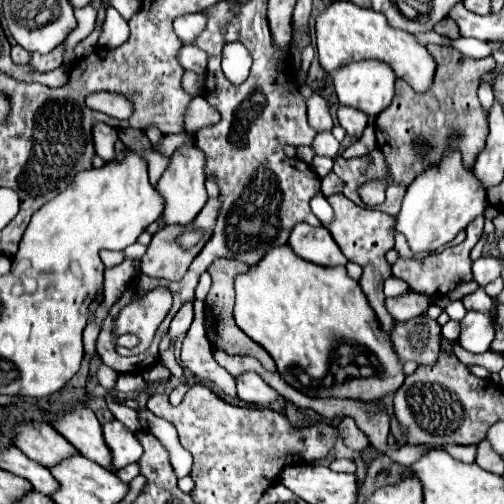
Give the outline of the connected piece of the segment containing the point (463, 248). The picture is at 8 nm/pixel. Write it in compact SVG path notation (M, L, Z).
M477 216L469 226L465 229L466 239L463 244L453 246L453 248L445 248L443 252L433 252L421 260L417 258L397 258L397 262L393 264L393 276L405 280L413 290L423 292L423 294L437 294L437 296L445 296L447 292L455 290L459 284L471 282L473 274L471 274L471 248L477 244L477 240L483 234L483 216Z

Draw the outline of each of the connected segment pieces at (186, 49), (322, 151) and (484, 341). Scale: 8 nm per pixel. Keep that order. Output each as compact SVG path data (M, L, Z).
M183 46L179 52L179 63L185 70L193 70L195 74L205 74L207 54L197 46Z
M321 132L321 134L317 134L317 138L313 142L313 150L319 156L335 158L339 152L339 142L335 140L335 136L331 132Z
M467 312L461 320L461 336L459 344L475 354L483 354L489 350L489 344L495 336L493 320L481 312Z

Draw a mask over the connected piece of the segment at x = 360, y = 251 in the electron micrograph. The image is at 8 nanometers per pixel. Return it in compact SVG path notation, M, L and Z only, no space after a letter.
M333 194L327 198L327 202L333 208L333 220L327 224L327 230L331 232L333 240L341 248L341 252L347 256L347 260L359 264L363 268L363 274L359 278L359 284L363 288L363 294L367 296L371 308L375 310L383 330L389 334L393 326L391 314L385 310L385 296L383 296L383 280L391 276L391 264L387 262L385 254L393 248L395 240L391 234L391 228L395 226L393 216L385 216L383 212L369 208L369 206L357 206L351 200L347 200L343 194Z

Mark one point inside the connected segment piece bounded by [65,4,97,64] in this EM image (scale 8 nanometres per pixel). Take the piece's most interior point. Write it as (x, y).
(85, 16)

